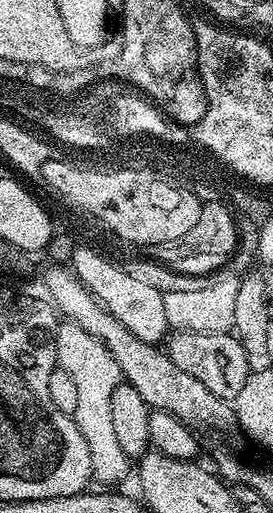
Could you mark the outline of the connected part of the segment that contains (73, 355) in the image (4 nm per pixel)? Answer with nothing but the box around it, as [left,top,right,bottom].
[55,322,131,487]

